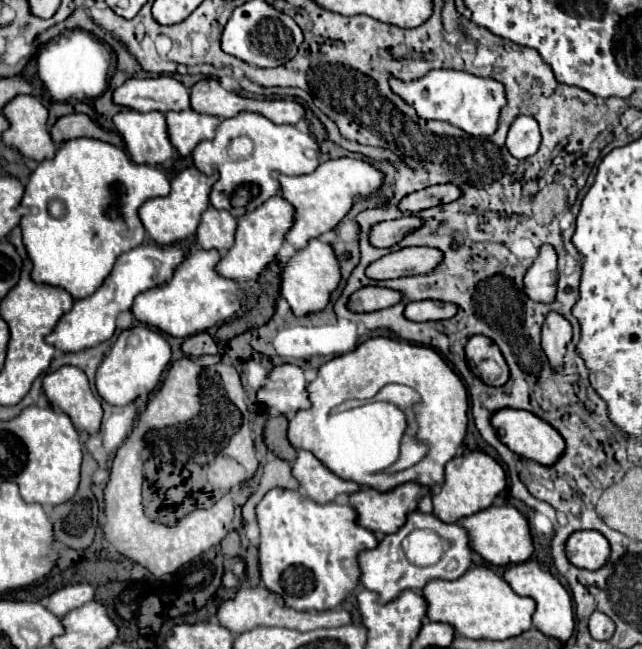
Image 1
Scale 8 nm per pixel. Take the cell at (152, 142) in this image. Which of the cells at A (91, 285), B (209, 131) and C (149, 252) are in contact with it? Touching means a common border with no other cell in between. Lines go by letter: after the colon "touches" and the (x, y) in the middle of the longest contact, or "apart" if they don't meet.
A: touches (140, 162)
B: touches (170, 135)
C: apart

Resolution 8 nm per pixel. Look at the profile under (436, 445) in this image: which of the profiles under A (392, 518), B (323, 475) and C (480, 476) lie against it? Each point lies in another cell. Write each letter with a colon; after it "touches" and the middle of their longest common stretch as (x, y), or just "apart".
A: touches (399, 485)
B: touches (329, 468)
C: touches (444, 474)

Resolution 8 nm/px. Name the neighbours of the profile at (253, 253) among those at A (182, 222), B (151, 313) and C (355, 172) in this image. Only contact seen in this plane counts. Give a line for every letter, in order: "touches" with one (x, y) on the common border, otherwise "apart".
A: apart
B: touches (221, 274)
C: touches (294, 214)

